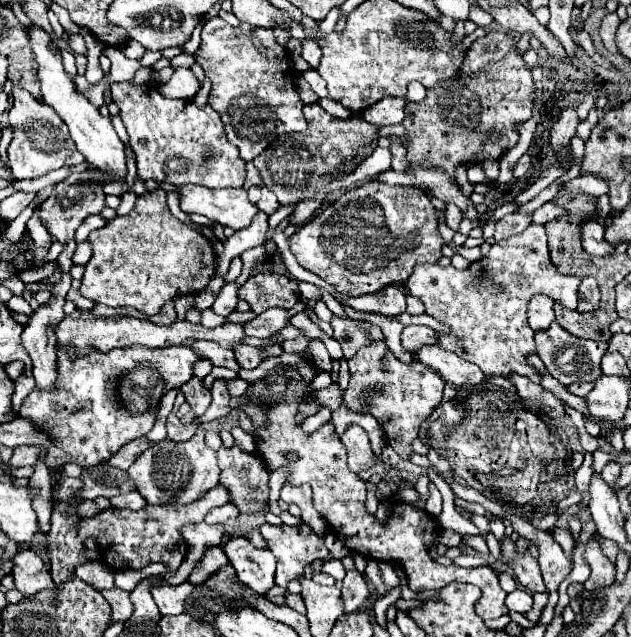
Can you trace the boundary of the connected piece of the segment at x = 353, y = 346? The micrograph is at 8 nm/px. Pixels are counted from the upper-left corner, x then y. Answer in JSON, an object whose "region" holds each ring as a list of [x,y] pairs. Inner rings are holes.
{"region":[[[331,318],[331,326],[335,330],[335,340],[343,348],[343,356],[351,358],[361,346],[369,344],[369,338],[383,338],[381,328],[369,322],[357,322],[349,318]]]}

